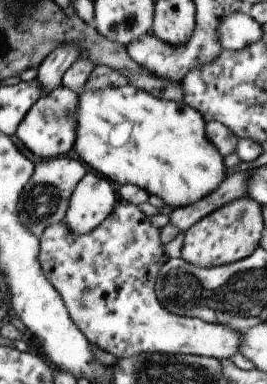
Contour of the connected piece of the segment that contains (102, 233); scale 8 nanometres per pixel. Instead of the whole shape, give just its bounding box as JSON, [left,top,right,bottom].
[39,203,241,359]

